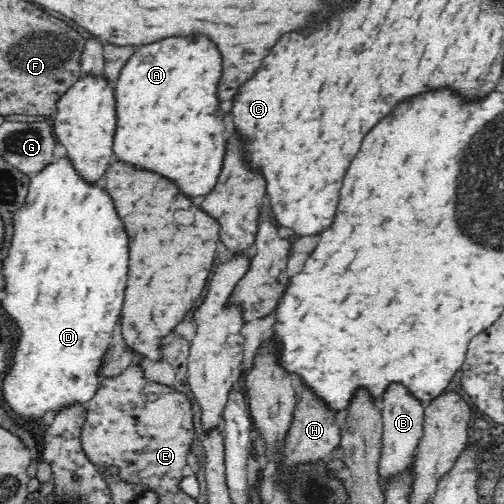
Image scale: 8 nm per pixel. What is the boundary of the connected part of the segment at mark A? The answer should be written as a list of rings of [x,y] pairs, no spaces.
[[[164,40],[136,50],[121,68],[113,90],[116,132],[114,156],[118,162],[160,174],[170,180],[184,196],[198,198],[214,190],[226,153],[224,147],[224,119],[220,117],[216,86],[220,78],[220,56],[208,40]]]

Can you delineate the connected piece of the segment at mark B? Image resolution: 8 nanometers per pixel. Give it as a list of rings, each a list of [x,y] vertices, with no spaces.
[[[398,384],[390,386],[380,405],[383,420],[383,445],[378,478],[380,486],[386,494],[387,488],[397,483],[402,475],[412,472],[417,448],[420,439],[424,436],[425,407]]]

